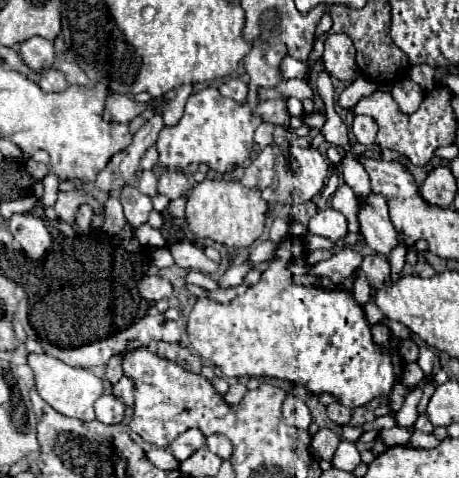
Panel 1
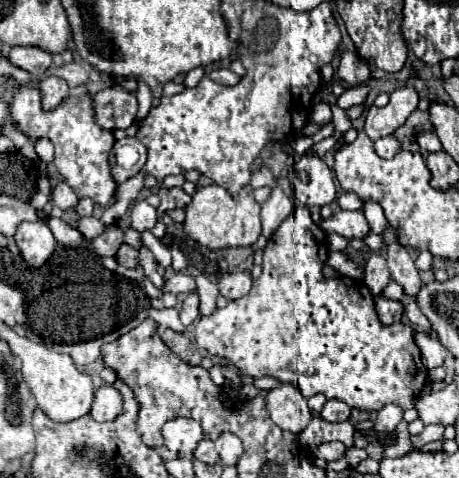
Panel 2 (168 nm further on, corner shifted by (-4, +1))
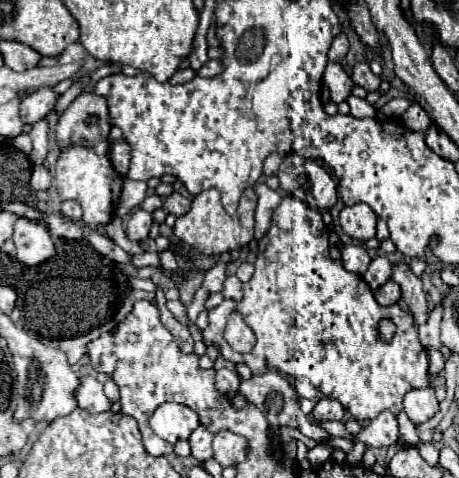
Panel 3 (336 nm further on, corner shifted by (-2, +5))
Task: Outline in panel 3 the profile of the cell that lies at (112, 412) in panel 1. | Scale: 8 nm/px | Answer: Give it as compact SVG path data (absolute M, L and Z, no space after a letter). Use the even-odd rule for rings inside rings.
M84 376L80 378L80 386L78 386L78 406L86 412L92 414L100 414L100 412L108 412L112 402L108 400L108 396L104 394L104 384L98 382L94 376Z

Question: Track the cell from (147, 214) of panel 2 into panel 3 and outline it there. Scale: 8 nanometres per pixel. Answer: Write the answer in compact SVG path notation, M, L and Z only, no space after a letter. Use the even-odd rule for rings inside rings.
M136 208L130 214L128 226L126 226L126 234L128 234L130 240L142 240L142 238L148 236L150 226L152 226L152 212L146 212L142 208Z

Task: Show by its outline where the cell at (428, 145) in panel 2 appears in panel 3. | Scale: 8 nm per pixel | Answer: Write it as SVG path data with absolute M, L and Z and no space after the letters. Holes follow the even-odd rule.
M414 102L414 104L402 114L402 122L404 122L404 126L406 126L408 130L412 130L412 132L422 132L422 134L426 134L428 128L430 128L430 124L432 124L430 116L418 106L418 102Z

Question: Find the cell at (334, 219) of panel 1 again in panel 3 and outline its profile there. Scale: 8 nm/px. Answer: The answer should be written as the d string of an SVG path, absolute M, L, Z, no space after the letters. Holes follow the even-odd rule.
M366 204L344 206L340 212L342 230L356 240L374 238L376 236L376 220L378 220L378 216Z

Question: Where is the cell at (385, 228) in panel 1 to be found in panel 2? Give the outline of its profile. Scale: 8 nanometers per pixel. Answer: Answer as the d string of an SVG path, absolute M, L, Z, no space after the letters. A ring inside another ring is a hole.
M392 228L384 230L384 240L386 240L386 248L388 248L386 258L388 258L388 268L390 268L392 280L402 286L404 294L416 296L420 286L422 286L422 282L420 282L420 276L416 272L414 260L410 258L406 248L398 244L396 232Z

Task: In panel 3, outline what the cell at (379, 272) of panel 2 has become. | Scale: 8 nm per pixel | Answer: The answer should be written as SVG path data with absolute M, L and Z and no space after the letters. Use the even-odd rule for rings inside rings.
M376 256L372 262L370 262L370 266L368 266L368 270L366 270L366 274L362 276L364 280L366 280L366 284L372 288L372 290L376 290L378 286L384 286L388 280L390 280L390 262L388 262L388 258L386 256Z

